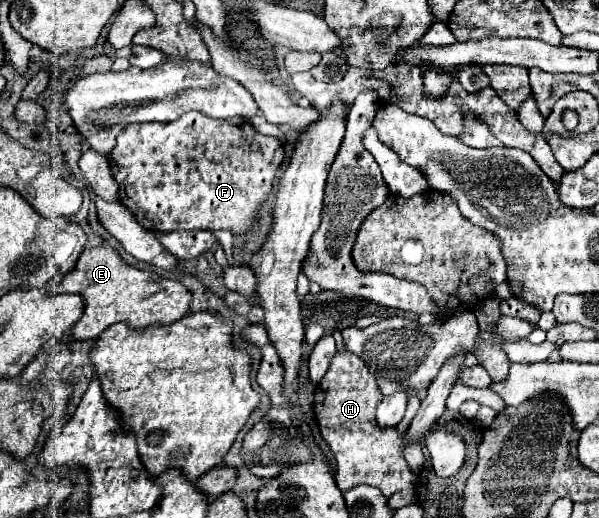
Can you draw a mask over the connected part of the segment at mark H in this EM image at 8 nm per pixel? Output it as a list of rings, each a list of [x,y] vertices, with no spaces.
[[[338,351],[328,367],[328,373],[316,387],[314,411],[324,441],[330,445],[336,457],[334,479],[342,491],[356,485],[374,485],[386,497],[400,489],[410,489],[416,483],[416,475],[404,463],[400,447],[404,447],[404,435],[396,427],[376,427],[376,407],[382,401],[380,387],[364,361],[350,351]]]

